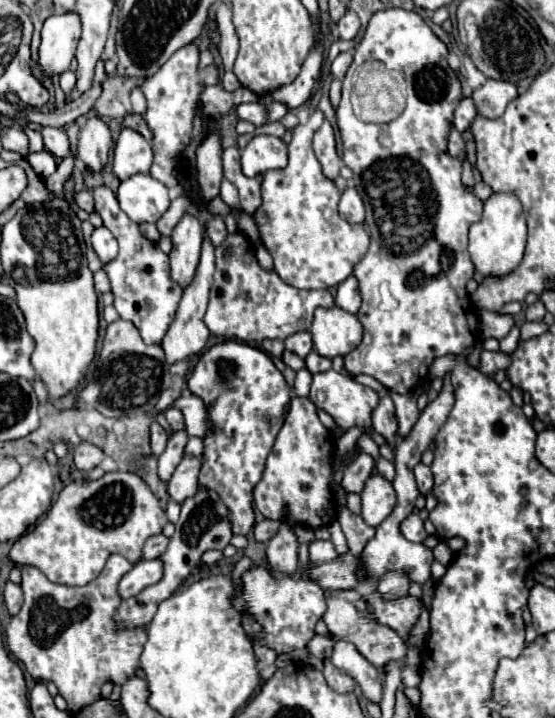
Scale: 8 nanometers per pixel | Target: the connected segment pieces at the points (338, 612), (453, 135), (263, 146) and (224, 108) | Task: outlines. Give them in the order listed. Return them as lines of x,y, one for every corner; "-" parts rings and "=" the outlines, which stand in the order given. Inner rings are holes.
325,590
325,598
327,598
327,612
325,612
323,620
327,622
329,632
335,638
351,642
375,668
379,668
383,672
387,670
389,662
397,662
397,664
403,662
403,658
407,656
405,640
399,634
395,634
391,628
387,628
383,624
375,624
369,618
371,610
357,590
=
453,125
449,133
447,149
451,156
461,161
465,159
465,140
=
255,136
245,150
241,150
241,166
245,176
257,176
265,174
267,170
277,170
287,166
287,144
277,136
=
219,84
205,88
201,94
201,110
207,116
225,116
245,102
257,102
257,94
247,88
239,88
239,94
227,94

